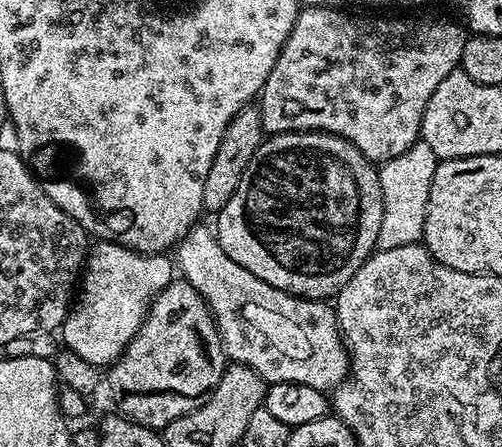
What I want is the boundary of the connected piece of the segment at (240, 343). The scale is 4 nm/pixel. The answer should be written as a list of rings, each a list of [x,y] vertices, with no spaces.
[[[202,226],[193,227],[178,244],[176,267],[182,270],[179,271],[181,278],[190,283],[192,289],[196,289],[196,293],[200,293],[203,301],[210,306],[227,360],[252,369],[267,384],[296,381],[300,385],[312,385],[312,389],[329,392],[345,381],[350,374],[350,352],[338,329],[335,308],[329,302],[290,295],[287,291],[268,285],[268,281],[260,281],[256,273],[248,273],[248,269],[236,265],[236,261],[224,253],[217,234],[211,228],[209,231]]]

